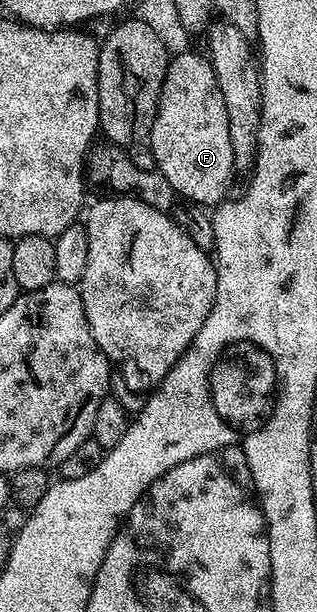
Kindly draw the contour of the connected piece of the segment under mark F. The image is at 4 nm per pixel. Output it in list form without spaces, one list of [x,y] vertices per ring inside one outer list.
[[[185,51],[170,58],[157,102],[157,116],[147,142],[155,153],[157,170],[171,181],[173,190],[182,200],[216,205],[230,194],[229,182],[235,176],[235,168],[227,107],[223,105],[223,93],[213,65],[204,54]]]

